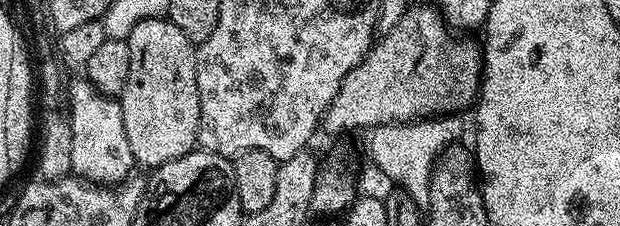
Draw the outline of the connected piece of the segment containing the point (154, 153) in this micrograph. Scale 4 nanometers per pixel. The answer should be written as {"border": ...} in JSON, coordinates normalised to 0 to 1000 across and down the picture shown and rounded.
{"border":[[[269,75],[223,93],[206,150],[210,217],[210,341],[203,341],[200,403],[190,429],[197,482],[197,553],[203,553],[203,624],[210,624],[215,726],[237,748],[287,712],[300,677],[318,664],[323,611],[323,434],[316,336],[316,208]]]}

